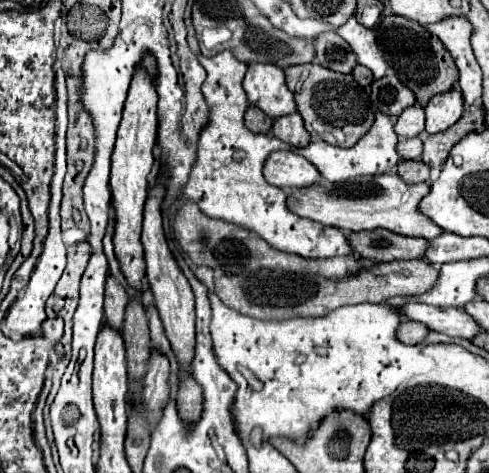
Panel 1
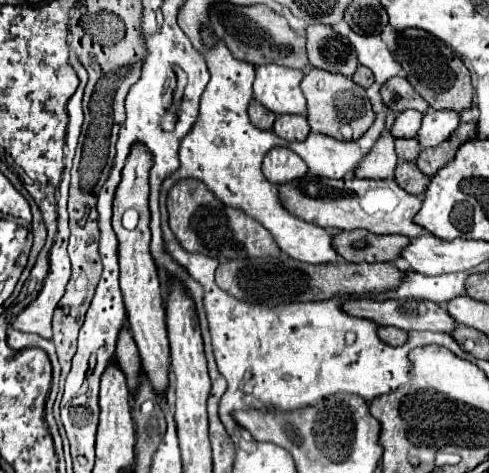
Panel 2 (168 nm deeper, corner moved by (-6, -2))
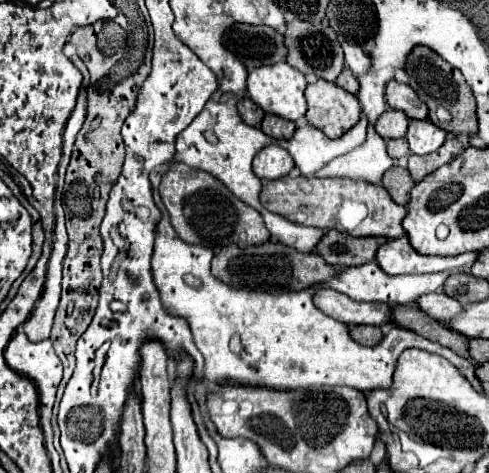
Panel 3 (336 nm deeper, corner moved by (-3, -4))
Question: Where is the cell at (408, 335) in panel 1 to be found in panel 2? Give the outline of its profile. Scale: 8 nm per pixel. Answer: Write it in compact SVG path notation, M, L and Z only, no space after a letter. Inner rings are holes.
M391 326L379 328L379 338L385 340L387 344L391 344L391 346L403 346L407 342L407 336L409 336L409 332L405 332L401 328L391 328Z

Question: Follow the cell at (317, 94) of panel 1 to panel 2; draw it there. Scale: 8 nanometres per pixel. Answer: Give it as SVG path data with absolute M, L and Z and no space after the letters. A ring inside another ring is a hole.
M313 68L303 76L301 90L307 98L307 120L311 132L315 134L325 134L335 140L359 140L359 136L363 136L363 132L367 132L367 128L371 128L371 124L375 122L375 112L365 94L365 88L355 84L347 76Z

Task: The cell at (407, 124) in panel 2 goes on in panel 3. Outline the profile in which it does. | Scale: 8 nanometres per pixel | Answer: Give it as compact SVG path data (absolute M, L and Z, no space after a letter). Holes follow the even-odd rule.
M386 110L378 122L376 122L376 132L386 140L386 138L402 138L406 136L408 130L408 116L400 110Z

